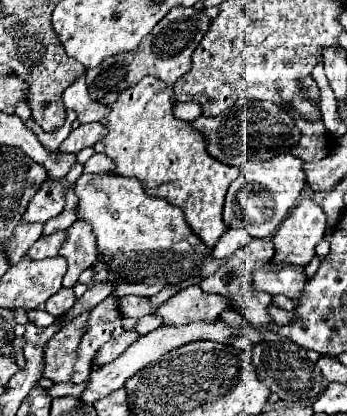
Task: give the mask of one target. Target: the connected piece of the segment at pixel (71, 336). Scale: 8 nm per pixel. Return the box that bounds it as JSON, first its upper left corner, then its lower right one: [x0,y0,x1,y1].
[43,309,91,383]

